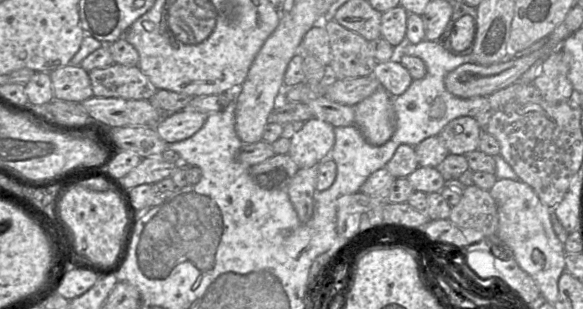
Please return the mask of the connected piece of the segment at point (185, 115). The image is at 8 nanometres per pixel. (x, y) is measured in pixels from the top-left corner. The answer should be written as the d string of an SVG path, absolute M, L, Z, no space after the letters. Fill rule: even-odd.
M197 110L163 114L155 130L166 143L181 141L194 135L204 125L207 115Z

